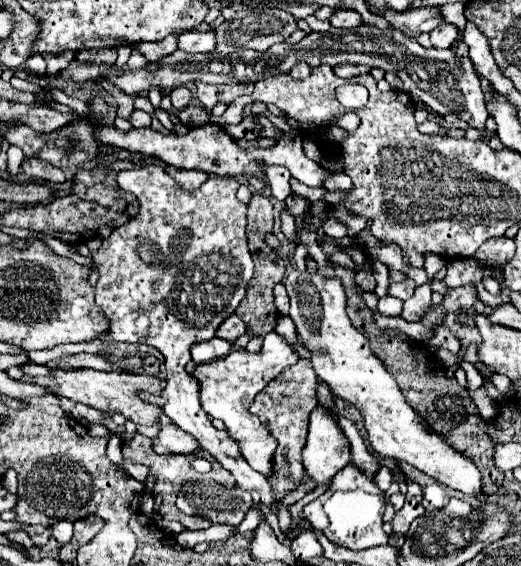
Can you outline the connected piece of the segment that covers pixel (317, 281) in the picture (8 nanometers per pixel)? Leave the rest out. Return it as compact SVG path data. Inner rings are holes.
M294 268L284 282L290 296L290 318L308 350L314 352L312 366L320 380L324 380L332 394L352 402L364 416L370 444L386 458L404 460L420 472L438 482L474 496L482 490L480 470L469 458L452 450L442 436L438 436L426 420L422 420L404 400L398 384L388 374L378 356L372 354L368 340L350 324L346 316L346 292L338 278L326 278L318 272Z

